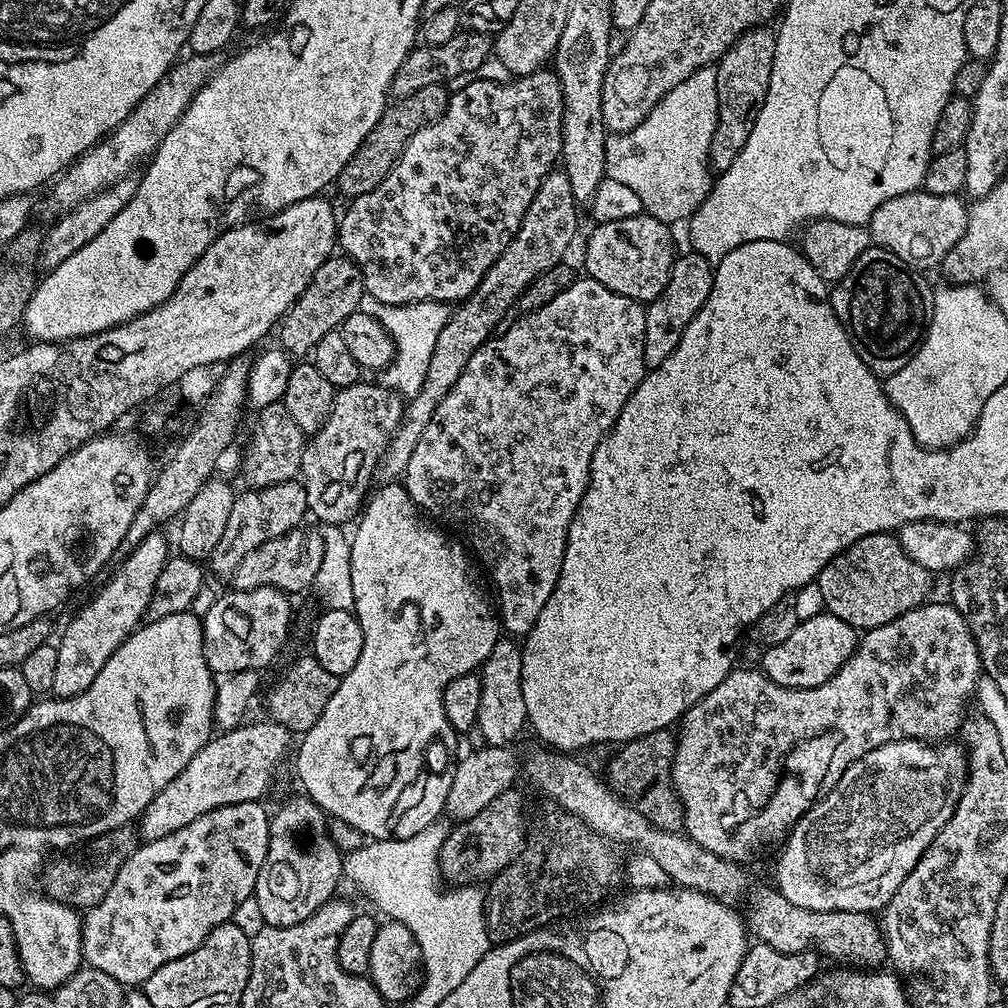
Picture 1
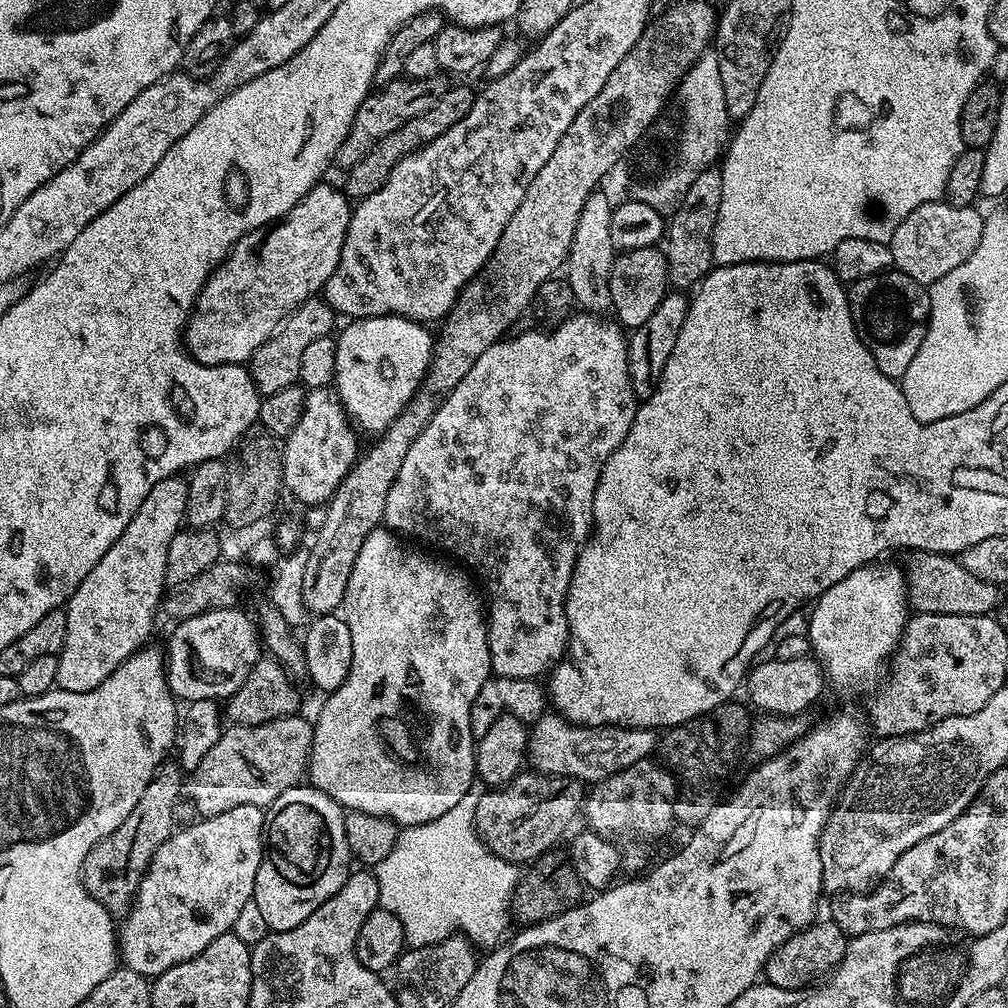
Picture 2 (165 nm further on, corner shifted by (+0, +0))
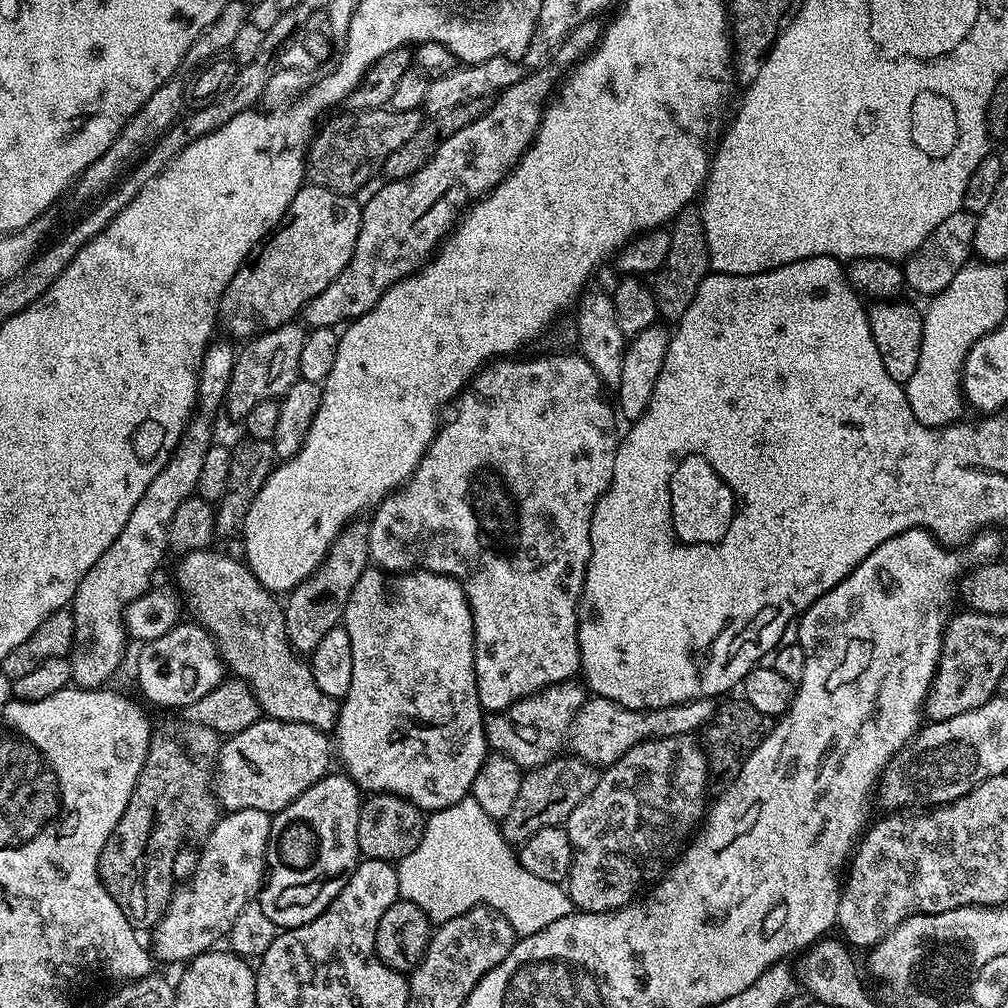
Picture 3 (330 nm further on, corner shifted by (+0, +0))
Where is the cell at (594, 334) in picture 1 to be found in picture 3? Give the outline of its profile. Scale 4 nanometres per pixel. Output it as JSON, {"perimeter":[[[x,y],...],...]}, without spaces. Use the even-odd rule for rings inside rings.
{"perimeter":[[[564,350],[561,352],[564,352],[561,356],[536,356],[533,360],[501,358],[481,368],[480,371],[473,376],[467,388],[460,393],[454,404],[456,413],[454,413],[449,420],[447,417],[447,419],[441,423],[436,437],[430,442],[430,446],[422,458],[422,462],[414,470],[414,474],[410,477],[408,483],[405,484],[403,488],[393,492],[392,495],[387,496],[385,500],[380,501],[371,513],[371,516],[373,515],[372,521],[367,521],[366,524],[368,529],[368,554],[371,563],[375,565],[375,567],[388,574],[403,574],[413,570],[437,572],[443,576],[453,576],[455,580],[463,584],[464,592],[468,596],[468,605],[472,607],[472,621],[474,622],[474,630],[476,631],[476,685],[478,686],[478,698],[480,699],[480,707],[488,714],[505,712],[514,702],[518,702],[527,696],[532,696],[535,692],[541,692],[541,690],[550,687],[552,684],[573,679],[573,677],[580,672],[580,647],[578,646],[576,628],[580,625],[580,597],[584,595],[584,579],[586,578],[586,570],[590,562],[590,550],[592,549],[590,546],[590,522],[594,514],[594,506],[600,501],[600,497],[604,495],[604,491],[612,485],[614,458],[616,457],[616,446],[618,443],[618,436],[615,436],[617,417],[614,415],[613,401],[611,404],[611,402],[604,397],[606,386],[598,378],[598,374],[594,374],[594,366],[590,366],[590,362],[586,362],[586,358],[577,354],[575,351]]]}

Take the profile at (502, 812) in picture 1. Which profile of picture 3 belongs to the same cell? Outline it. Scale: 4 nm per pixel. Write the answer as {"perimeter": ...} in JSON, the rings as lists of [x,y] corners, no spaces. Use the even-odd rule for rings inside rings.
{"perimeter":[[[561,754],[550,762],[537,768],[529,768],[522,775],[522,786],[518,790],[518,798],[514,798],[514,806],[510,814],[502,821],[502,831],[509,844],[519,846],[525,844],[538,830],[546,830],[546,826],[561,827],[568,816],[594,790],[600,772],[593,765],[577,756]]]}

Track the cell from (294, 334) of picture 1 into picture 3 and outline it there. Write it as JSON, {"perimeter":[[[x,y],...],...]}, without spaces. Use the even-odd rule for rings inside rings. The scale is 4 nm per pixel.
{"perimeter":[[[289,322],[251,337],[236,353],[234,374],[230,374],[230,386],[228,393],[224,395],[223,411],[242,418],[250,414],[250,410],[254,410],[258,402],[279,401],[283,398],[290,386],[294,386],[294,382],[300,379],[302,342],[305,335],[305,329],[299,323]]]}

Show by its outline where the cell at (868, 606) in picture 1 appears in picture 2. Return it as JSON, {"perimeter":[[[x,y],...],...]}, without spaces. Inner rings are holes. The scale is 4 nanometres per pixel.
{"perimeter":[[[913,551],[909,556],[912,557],[908,560],[908,569],[902,572],[902,579],[906,585],[906,604],[913,613],[987,616],[997,607],[1001,589],[982,582],[982,578],[974,578],[970,570],[960,565],[959,559],[943,552]]]}

